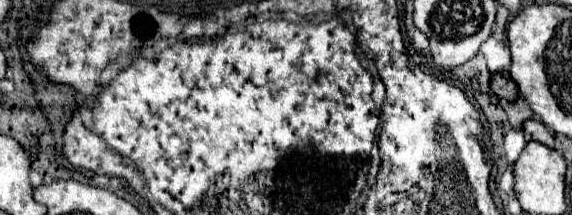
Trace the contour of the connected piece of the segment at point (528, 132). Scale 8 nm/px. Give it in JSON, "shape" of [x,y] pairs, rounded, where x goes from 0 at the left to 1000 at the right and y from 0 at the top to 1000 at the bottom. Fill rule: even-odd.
{"shape":[[[921,553],[914,572],[914,619],[918,619],[921,656],[942,656],[942,665],[949,665],[956,684],[967,684],[967,628],[939,553]]]}

